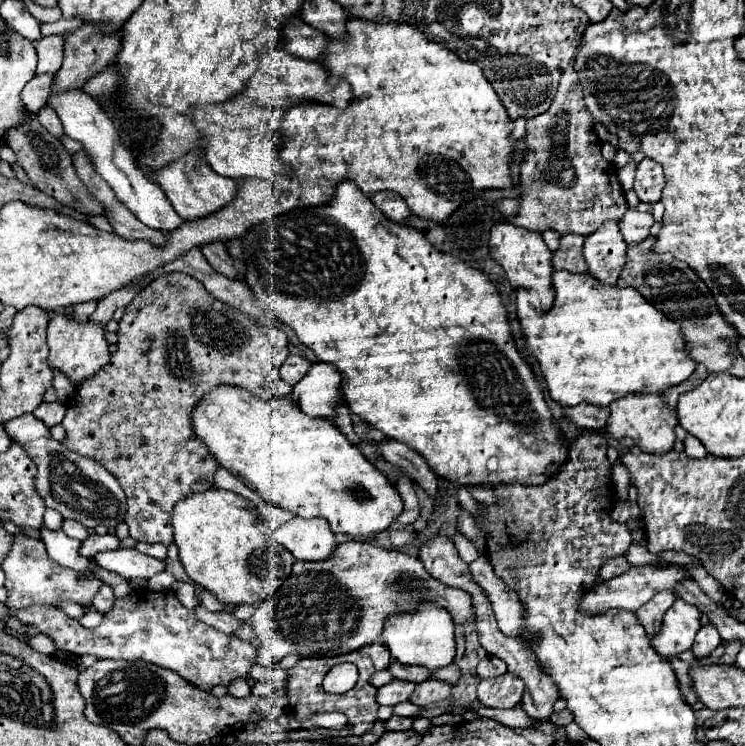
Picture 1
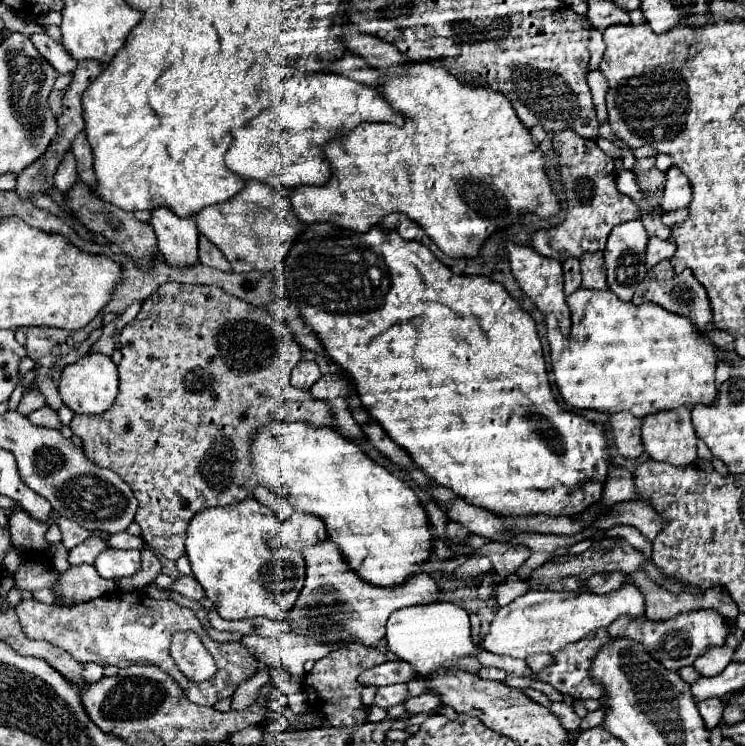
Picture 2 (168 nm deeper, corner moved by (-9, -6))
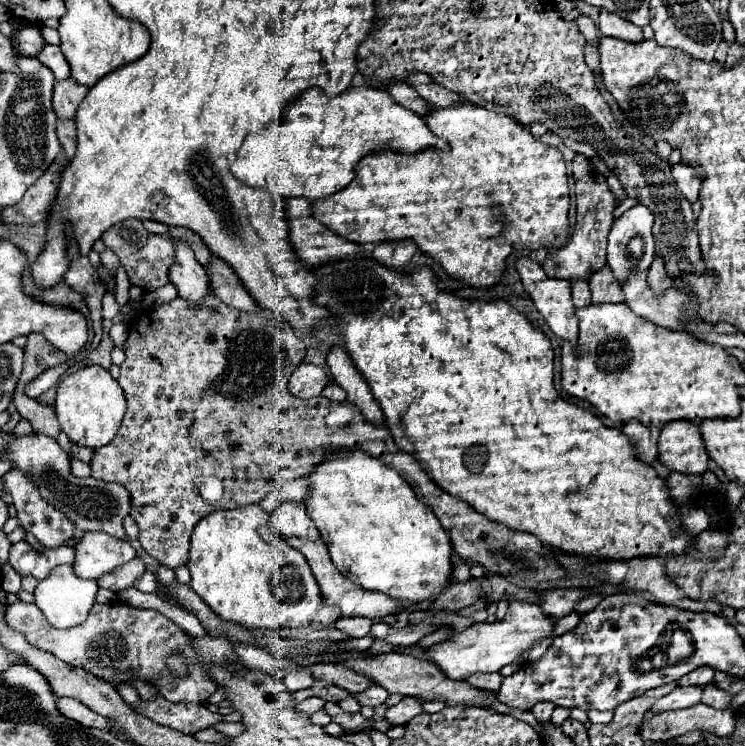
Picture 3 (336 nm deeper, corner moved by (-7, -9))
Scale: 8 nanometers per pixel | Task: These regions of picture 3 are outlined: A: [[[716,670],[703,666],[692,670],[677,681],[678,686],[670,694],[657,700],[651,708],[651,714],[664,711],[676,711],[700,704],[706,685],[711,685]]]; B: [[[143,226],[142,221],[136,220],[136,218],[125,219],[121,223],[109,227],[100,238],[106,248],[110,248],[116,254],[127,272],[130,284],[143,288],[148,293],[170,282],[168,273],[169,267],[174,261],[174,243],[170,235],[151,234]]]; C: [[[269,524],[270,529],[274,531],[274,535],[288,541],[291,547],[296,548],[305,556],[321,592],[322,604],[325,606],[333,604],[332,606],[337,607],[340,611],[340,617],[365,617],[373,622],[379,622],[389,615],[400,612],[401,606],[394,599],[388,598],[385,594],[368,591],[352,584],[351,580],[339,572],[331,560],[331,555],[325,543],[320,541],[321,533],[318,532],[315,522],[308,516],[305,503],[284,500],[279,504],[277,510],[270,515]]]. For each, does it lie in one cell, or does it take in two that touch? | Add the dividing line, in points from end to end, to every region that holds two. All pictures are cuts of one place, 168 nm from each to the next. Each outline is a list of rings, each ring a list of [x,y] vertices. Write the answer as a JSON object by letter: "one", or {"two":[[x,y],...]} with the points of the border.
{"A":{"two":[[678,685],[692,684],[705,685]]},"B":"one","C":{"two":[[319,541],[293,538],[289,542]]}}

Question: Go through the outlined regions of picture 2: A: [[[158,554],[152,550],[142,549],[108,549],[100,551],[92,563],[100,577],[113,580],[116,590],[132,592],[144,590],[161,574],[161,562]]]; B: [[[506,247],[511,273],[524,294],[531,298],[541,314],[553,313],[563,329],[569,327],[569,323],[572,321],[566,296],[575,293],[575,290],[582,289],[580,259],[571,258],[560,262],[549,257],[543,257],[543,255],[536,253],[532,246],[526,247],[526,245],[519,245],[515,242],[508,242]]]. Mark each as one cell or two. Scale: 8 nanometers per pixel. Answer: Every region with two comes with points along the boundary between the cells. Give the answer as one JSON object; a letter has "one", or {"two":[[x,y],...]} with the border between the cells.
{"A":{"two":[[140,551],[140,565],[138,569],[131,576],[121,577],[115,581]]},"B":{"two":[[562,262],[563,290],[566,295]]}}

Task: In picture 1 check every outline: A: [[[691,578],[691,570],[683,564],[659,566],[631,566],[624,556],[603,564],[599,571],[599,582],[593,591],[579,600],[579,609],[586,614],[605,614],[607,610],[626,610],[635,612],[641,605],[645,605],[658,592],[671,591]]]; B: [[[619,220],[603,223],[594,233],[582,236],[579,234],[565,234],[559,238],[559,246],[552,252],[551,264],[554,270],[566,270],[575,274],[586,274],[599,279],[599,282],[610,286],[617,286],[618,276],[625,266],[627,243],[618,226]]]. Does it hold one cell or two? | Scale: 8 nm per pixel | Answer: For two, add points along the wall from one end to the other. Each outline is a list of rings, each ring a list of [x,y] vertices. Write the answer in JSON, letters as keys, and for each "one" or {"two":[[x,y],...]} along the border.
{"A":{"two":[[631,568],[614,575],[608,580],[599,580]]},"B":{"two":[[585,236],[582,244],[582,256],[587,271]]}}

